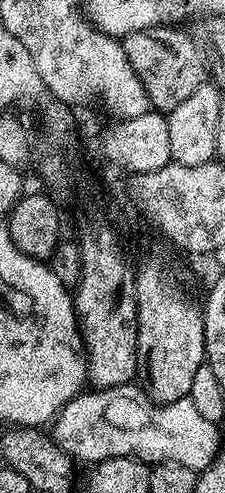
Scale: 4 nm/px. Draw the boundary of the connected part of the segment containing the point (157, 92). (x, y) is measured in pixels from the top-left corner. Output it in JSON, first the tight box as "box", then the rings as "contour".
{"box":[122,25,208,113],"contour":[[[175,25],[150,27],[137,33],[122,36],[125,57],[129,57],[129,65],[141,77],[141,85],[145,85],[145,93],[149,93],[152,108],[160,113],[169,113],[185,101],[208,78],[207,63],[199,52],[199,47]]]}

